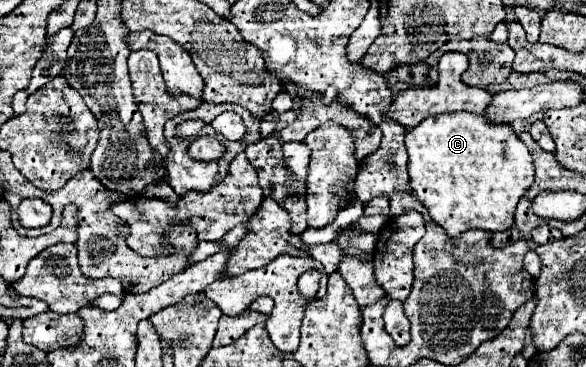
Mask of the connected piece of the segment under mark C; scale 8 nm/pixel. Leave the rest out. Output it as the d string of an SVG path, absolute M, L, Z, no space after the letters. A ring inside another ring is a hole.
M445 113L423 119L405 135L409 153L409 179L415 197L427 207L431 219L439 223L447 235L455 237L467 229L505 231L513 225L515 205L533 181L533 161L525 143L515 135L511 125L495 125L485 117L471 113Z

